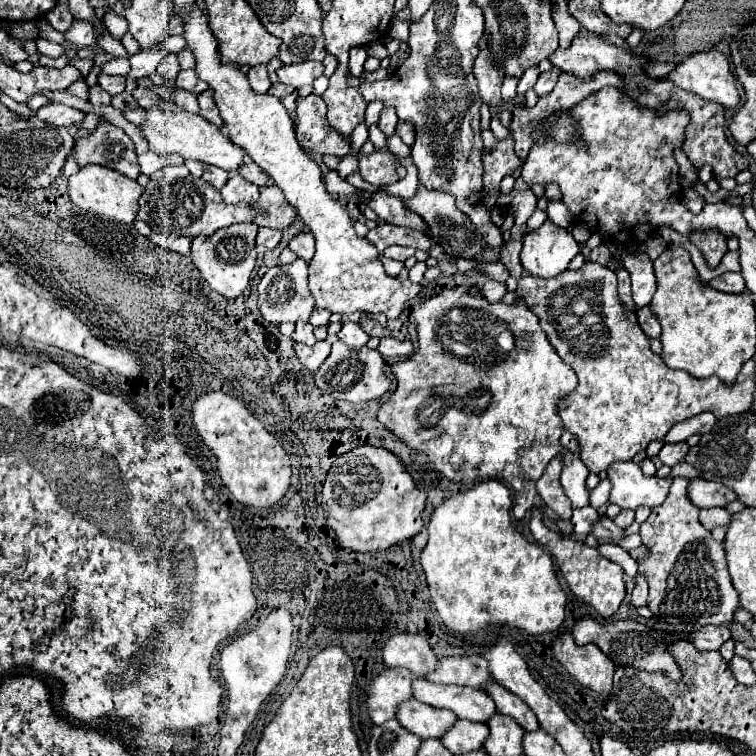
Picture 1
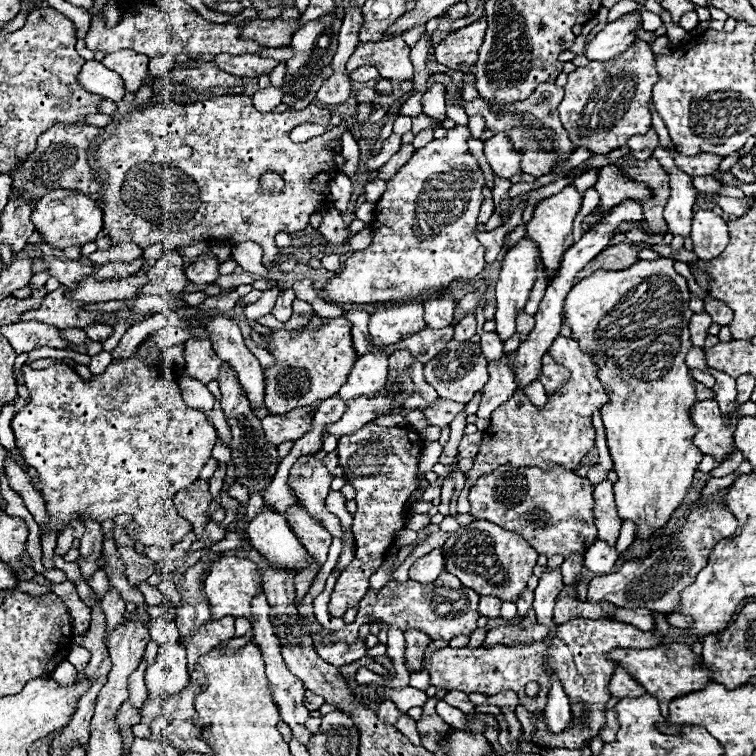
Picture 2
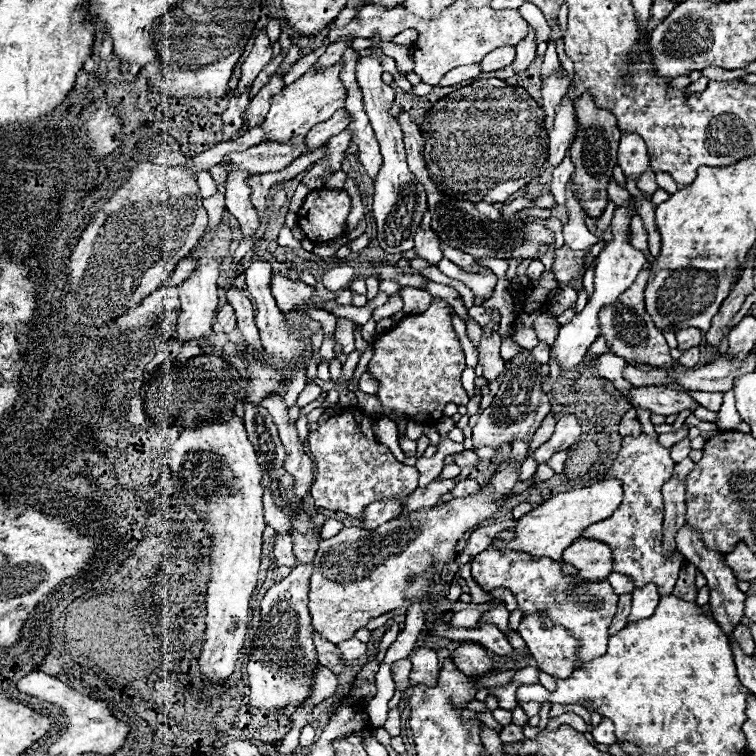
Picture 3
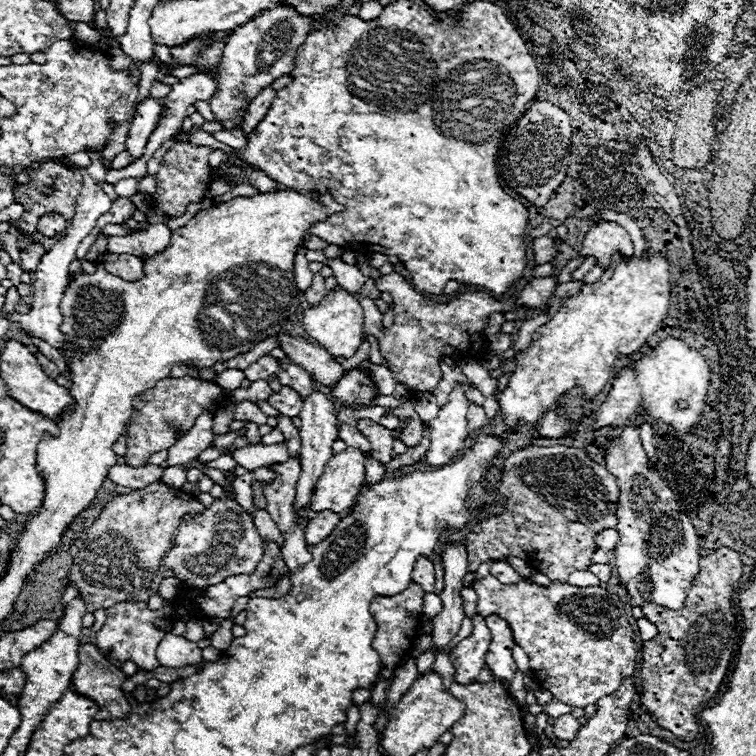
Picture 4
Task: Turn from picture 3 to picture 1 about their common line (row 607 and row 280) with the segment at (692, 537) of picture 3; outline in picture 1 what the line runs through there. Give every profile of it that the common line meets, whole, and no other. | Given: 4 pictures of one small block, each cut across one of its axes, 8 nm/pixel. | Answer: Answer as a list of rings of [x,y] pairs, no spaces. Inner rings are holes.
[[[728,272],[728,274],[722,274],[722,276],[716,276],[708,282],[710,288],[714,290],[720,290],[720,292],[732,292],[732,294],[738,294],[738,292],[744,292],[744,278],[736,272]]]

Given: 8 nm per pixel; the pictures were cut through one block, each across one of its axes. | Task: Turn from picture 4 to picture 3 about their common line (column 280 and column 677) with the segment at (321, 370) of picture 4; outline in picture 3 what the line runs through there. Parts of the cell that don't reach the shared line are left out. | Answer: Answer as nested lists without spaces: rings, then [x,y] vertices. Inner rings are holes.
[[[686,328],[676,332],[676,340],[678,340],[678,350],[686,352],[688,348],[702,344],[702,332],[698,328]]]

